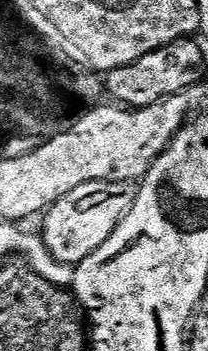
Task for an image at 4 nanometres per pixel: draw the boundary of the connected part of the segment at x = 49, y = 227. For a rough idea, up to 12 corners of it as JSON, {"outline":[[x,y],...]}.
{"outline":[[92,181],[45,212],[40,236],[80,264],[132,209],[133,182]]}

